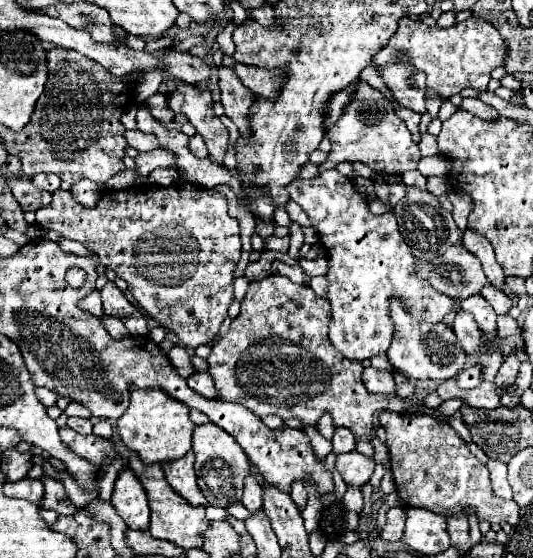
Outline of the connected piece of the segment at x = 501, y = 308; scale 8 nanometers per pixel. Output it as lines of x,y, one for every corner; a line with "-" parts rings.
493,286
483,288
483,290
481,290
481,296
495,308
497,314
507,314
509,308
513,306
511,298
509,298
503,290
497,290
497,288
493,288

